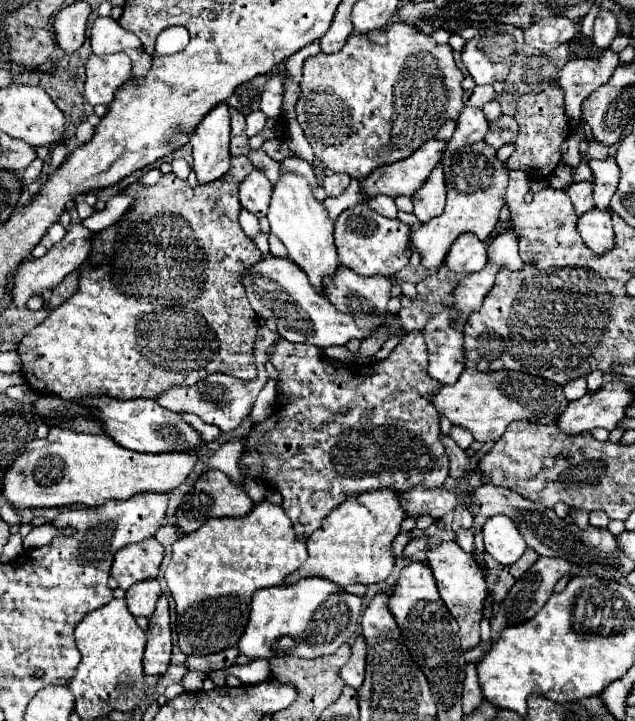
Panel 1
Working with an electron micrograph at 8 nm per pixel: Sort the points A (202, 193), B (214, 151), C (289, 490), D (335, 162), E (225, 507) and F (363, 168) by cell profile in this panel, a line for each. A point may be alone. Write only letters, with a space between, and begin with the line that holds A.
A
B
C
D F
E

